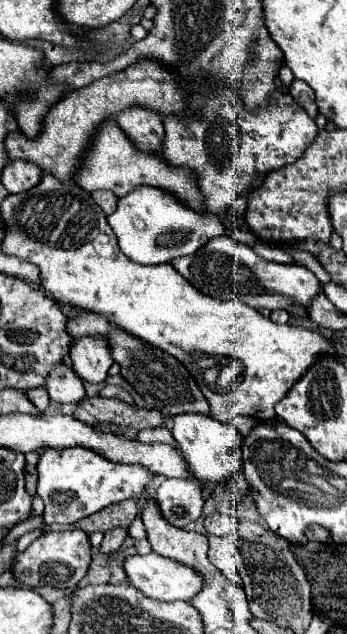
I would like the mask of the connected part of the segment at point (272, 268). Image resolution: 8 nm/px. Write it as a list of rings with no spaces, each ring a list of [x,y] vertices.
[[[223,234],[219,238],[209,240],[205,246],[201,246],[195,254],[181,256],[171,260],[171,266],[199,292],[213,296],[213,298],[223,298],[231,300],[237,298],[253,308],[283,308],[295,318],[305,318],[307,316],[307,304],[315,294],[321,292],[321,284],[317,276],[307,270],[305,266],[297,264],[279,264],[279,262],[269,262],[255,254],[255,250],[247,244],[237,242],[231,234]]]

